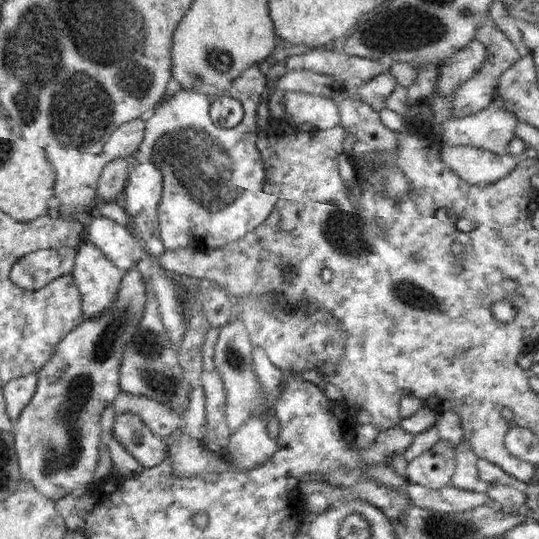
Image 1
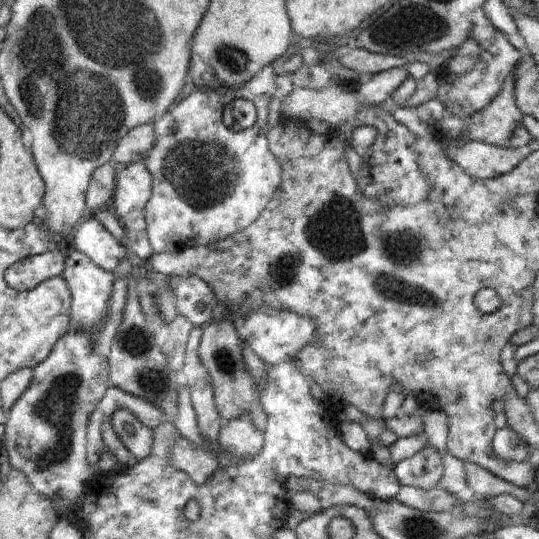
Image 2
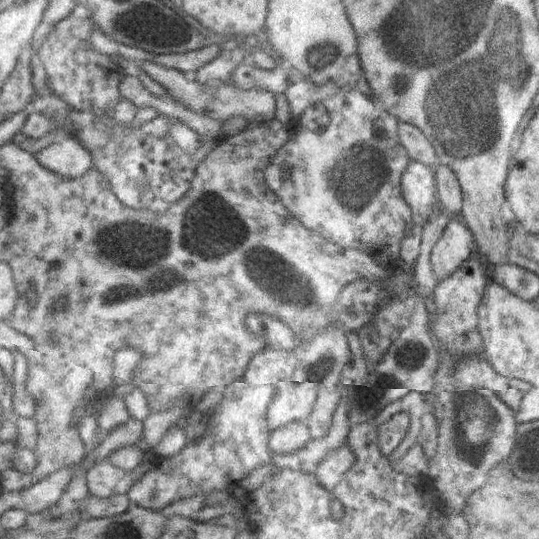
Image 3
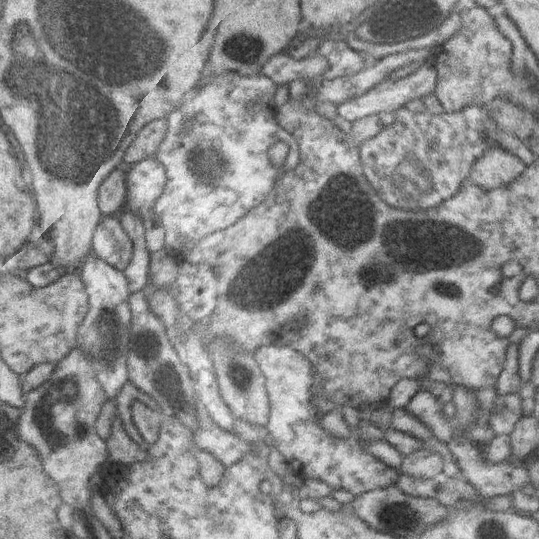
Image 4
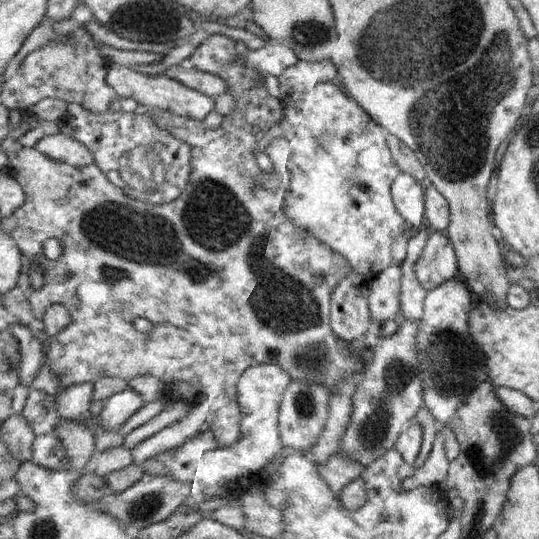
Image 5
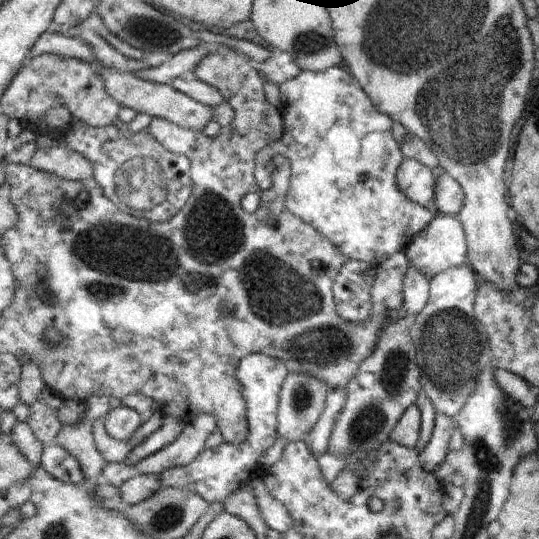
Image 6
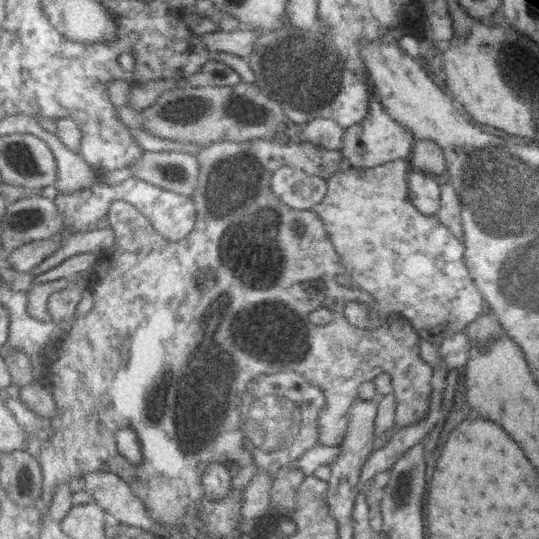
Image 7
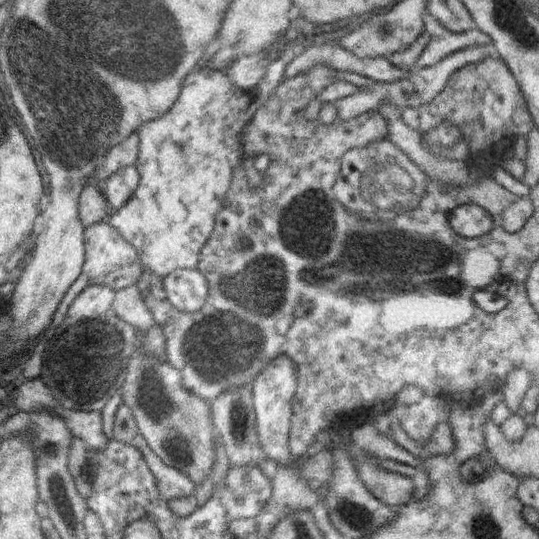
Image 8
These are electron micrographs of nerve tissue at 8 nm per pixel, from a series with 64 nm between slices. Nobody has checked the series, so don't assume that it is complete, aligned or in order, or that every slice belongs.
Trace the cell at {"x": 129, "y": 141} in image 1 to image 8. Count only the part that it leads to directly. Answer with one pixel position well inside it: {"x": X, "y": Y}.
{"x": 126, "y": 155}

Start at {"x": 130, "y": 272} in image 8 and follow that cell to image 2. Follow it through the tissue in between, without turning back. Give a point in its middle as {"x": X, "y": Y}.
{"x": 91, "y": 238}

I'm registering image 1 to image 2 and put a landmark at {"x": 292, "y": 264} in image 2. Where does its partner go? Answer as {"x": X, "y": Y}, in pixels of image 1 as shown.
{"x": 301, "y": 266}

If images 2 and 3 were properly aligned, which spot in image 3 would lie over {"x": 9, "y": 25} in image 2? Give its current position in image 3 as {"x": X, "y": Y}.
{"x": 536, "y": 21}

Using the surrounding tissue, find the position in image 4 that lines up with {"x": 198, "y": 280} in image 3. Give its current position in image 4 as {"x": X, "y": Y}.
{"x": 361, "y": 274}

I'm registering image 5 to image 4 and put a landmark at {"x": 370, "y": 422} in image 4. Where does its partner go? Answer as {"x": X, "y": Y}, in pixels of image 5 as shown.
{"x": 178, "y": 413}

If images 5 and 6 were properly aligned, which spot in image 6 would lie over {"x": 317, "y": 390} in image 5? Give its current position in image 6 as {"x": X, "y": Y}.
{"x": 316, "y": 376}

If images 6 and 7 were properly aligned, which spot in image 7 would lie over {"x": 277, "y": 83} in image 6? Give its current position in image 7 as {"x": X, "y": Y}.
{"x": 434, "y": 352}

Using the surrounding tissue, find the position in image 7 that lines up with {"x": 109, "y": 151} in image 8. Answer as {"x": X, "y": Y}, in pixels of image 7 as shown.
{"x": 460, "y": 201}

